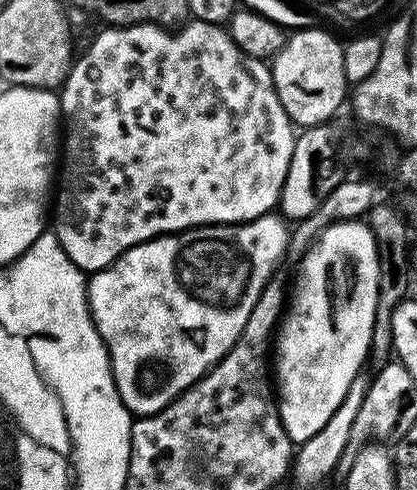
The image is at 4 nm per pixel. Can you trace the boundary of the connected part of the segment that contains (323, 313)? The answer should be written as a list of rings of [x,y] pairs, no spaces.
[[[367,221],[332,222],[312,241],[311,246],[303,251],[301,258],[304,259],[301,260],[300,267],[296,270],[296,283],[290,286],[290,297],[287,299],[286,309],[280,319],[278,333],[274,338],[274,390],[278,395],[280,419],[288,438],[298,446],[306,440],[310,440],[334,416],[334,411],[338,408],[338,404],[342,404],[342,399],[346,397],[350,384],[354,384],[354,376],[358,376],[365,369],[364,361],[366,364],[370,358],[371,334],[374,328],[375,308],[378,304],[379,292],[375,236],[372,235]]]

